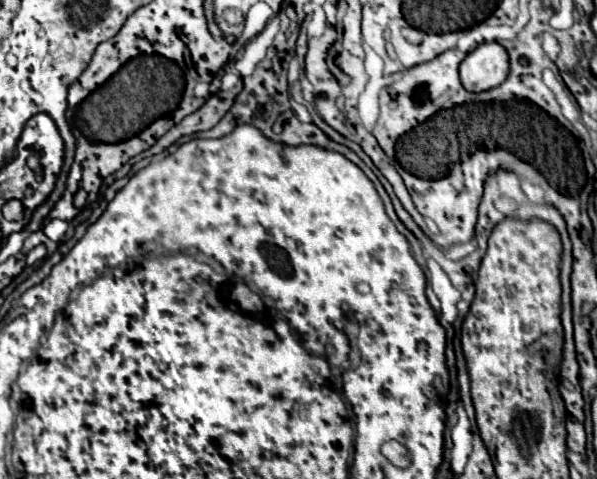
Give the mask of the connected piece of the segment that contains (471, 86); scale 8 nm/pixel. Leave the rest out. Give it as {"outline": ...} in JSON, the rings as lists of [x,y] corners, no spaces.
{"outline":[[[495,41],[481,43],[461,61],[461,85],[469,93],[489,91],[507,79],[509,59],[505,47]]]}

